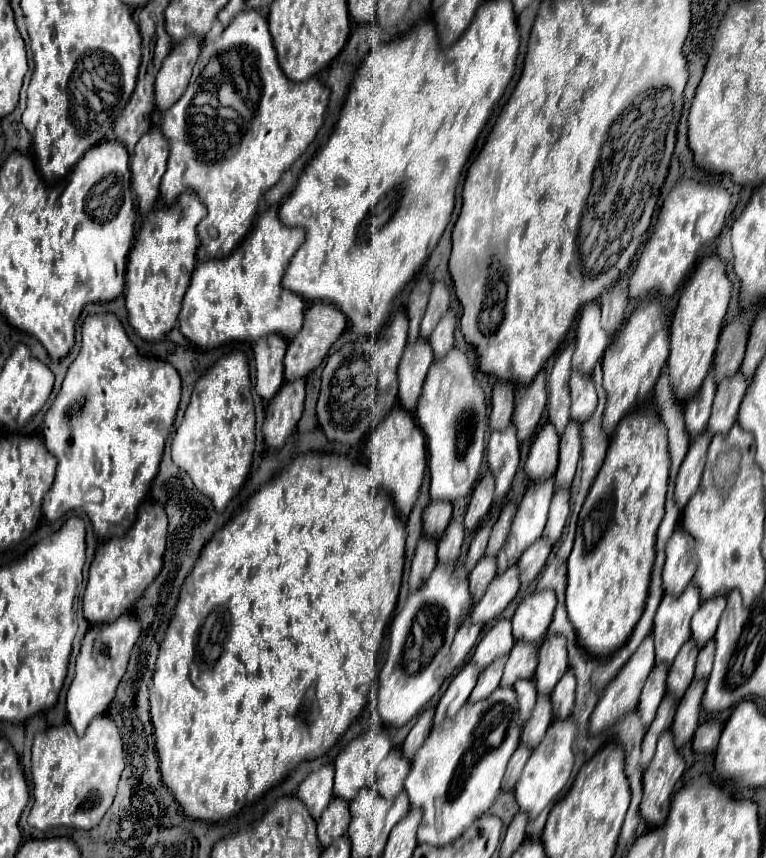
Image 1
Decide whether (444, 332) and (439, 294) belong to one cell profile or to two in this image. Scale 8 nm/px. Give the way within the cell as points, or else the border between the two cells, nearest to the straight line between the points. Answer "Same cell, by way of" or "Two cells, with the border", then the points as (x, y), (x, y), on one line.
Two cells, with the border (428, 339), (430, 337), (430, 334), (434, 331), (434, 328), (438, 325), (439, 319), (442, 318), (442, 316), (452, 307)

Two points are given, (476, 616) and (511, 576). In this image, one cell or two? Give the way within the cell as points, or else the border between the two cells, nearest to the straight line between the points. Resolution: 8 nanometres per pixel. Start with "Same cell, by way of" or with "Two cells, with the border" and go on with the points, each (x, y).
Same cell, by way of (500, 601)

